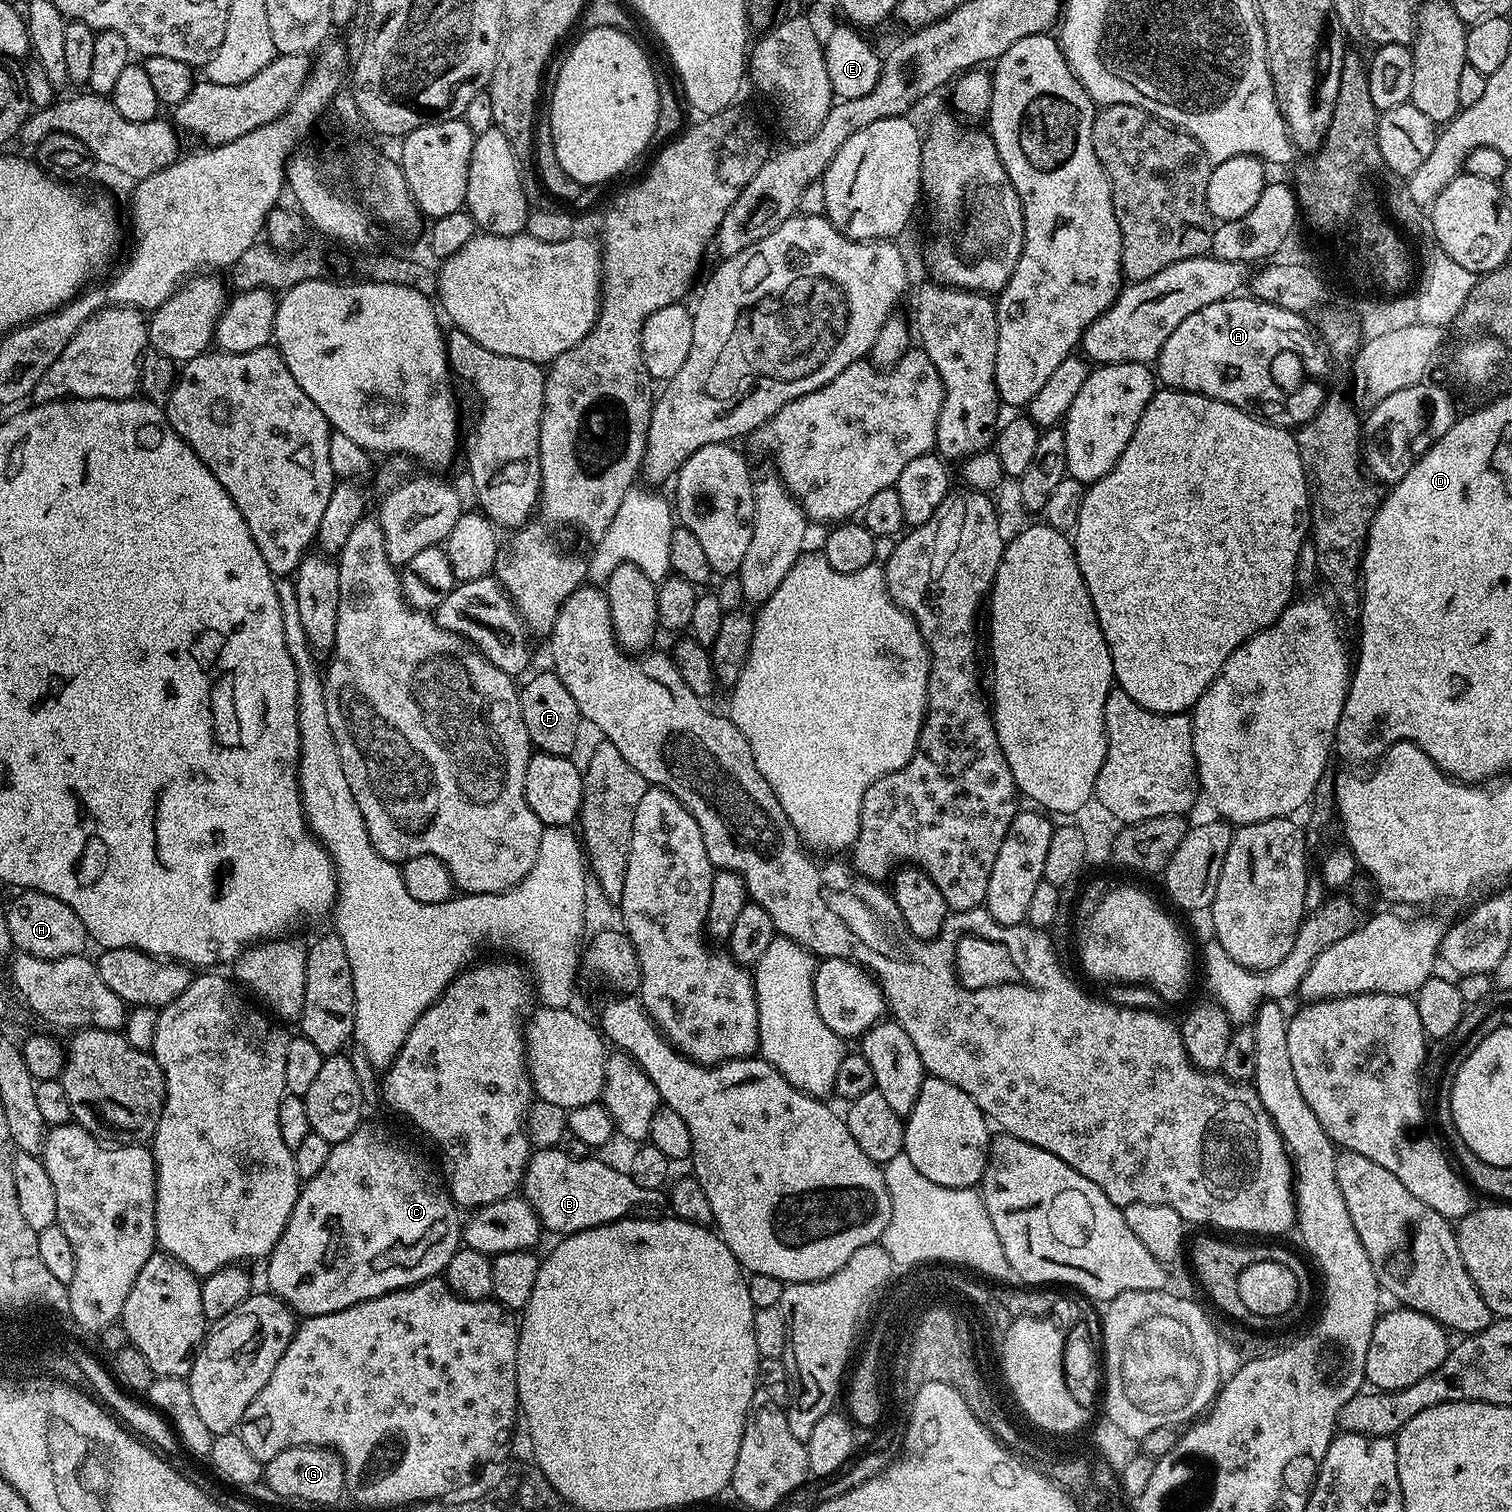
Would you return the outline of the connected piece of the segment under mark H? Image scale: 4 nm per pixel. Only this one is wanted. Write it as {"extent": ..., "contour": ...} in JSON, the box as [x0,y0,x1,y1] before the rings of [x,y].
{"extent":[6,890,90,958],"contour":[[[31,890],[21,891],[20,896],[12,900],[12,905],[6,908],[8,913],[8,933],[12,939],[12,947],[17,953],[34,958],[66,958],[67,956],[79,956],[85,951],[84,947],[90,944],[90,937],[86,926],[82,926],[82,918],[66,902],[54,898],[45,892],[34,892]]]}

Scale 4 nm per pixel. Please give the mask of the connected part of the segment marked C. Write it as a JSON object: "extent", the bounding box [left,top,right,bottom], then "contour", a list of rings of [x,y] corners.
{"extent":[266,1126,462,1318],"contour":[[[361,1126],[350,1138],[332,1145],[326,1166],[301,1187],[284,1233],[266,1258],[271,1295],[283,1300],[293,1313],[307,1318],[346,1310],[370,1298],[439,1277],[462,1244],[459,1214],[451,1192],[422,1157],[407,1152],[386,1133]]]}

